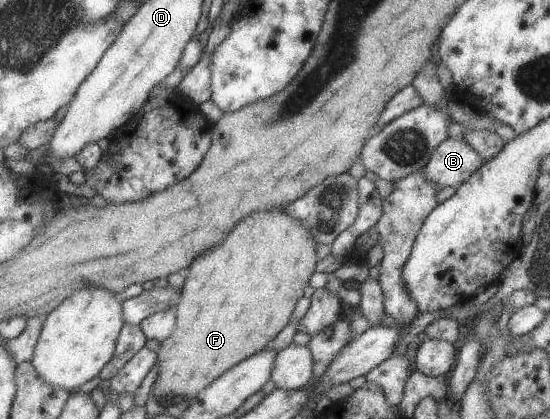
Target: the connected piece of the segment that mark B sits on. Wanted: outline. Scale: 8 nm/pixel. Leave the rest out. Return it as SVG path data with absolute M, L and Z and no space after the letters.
M462 138L441 141L420 173L438 189L457 187L483 165L483 158Z

